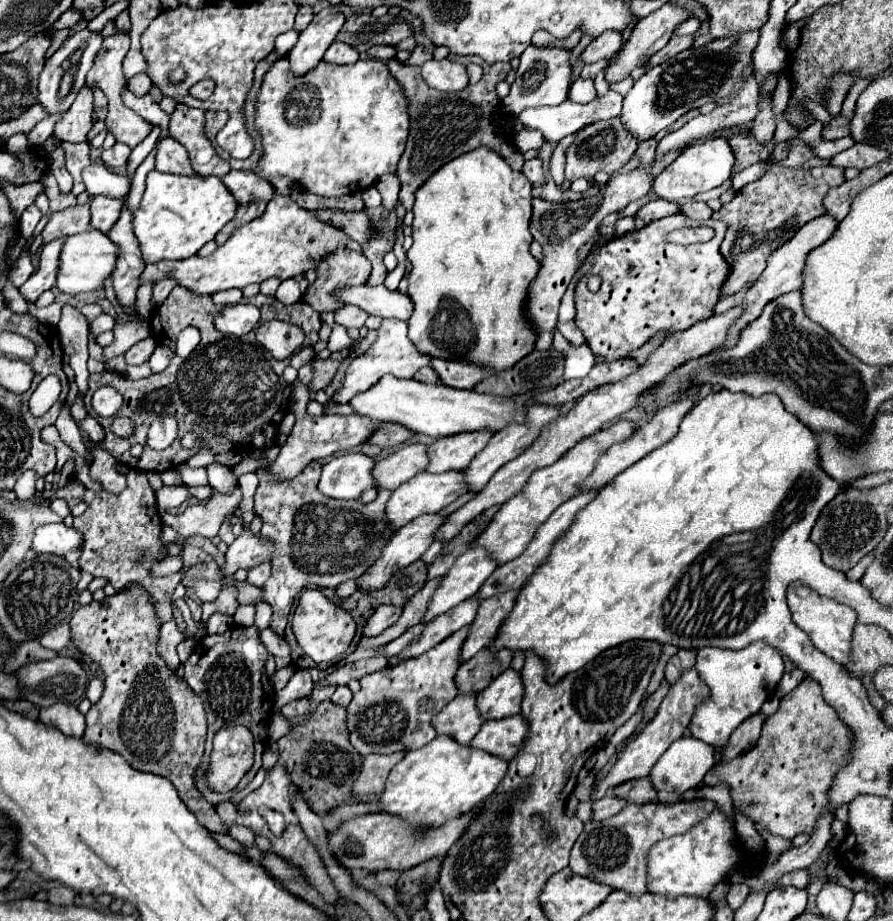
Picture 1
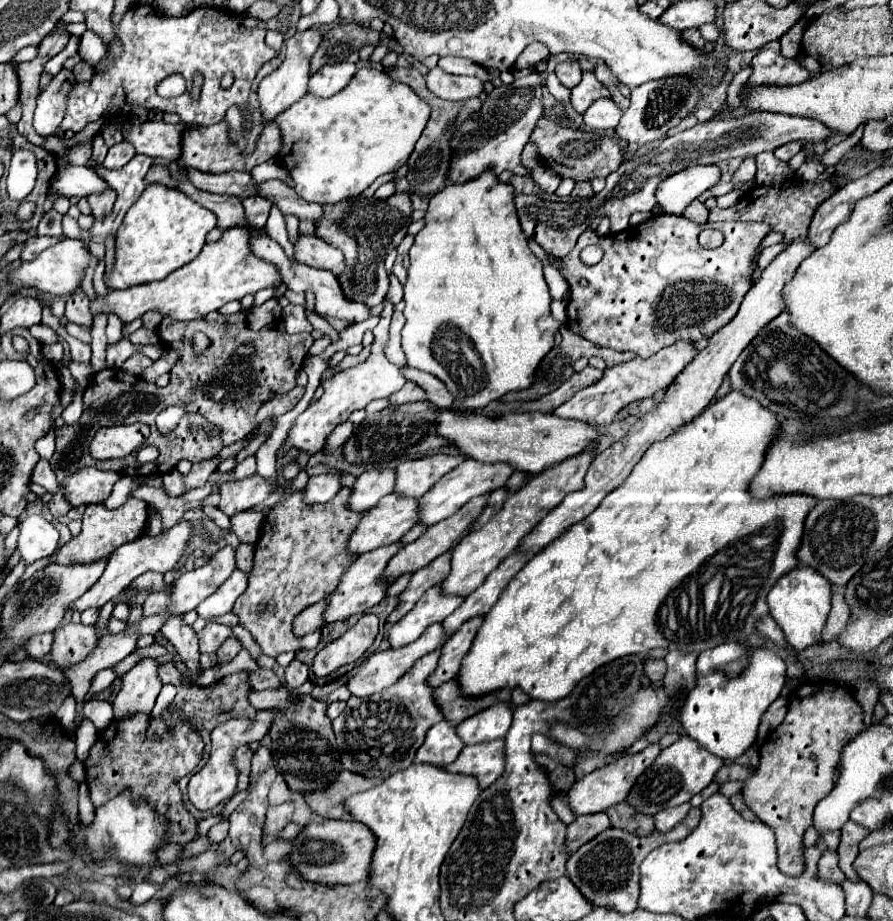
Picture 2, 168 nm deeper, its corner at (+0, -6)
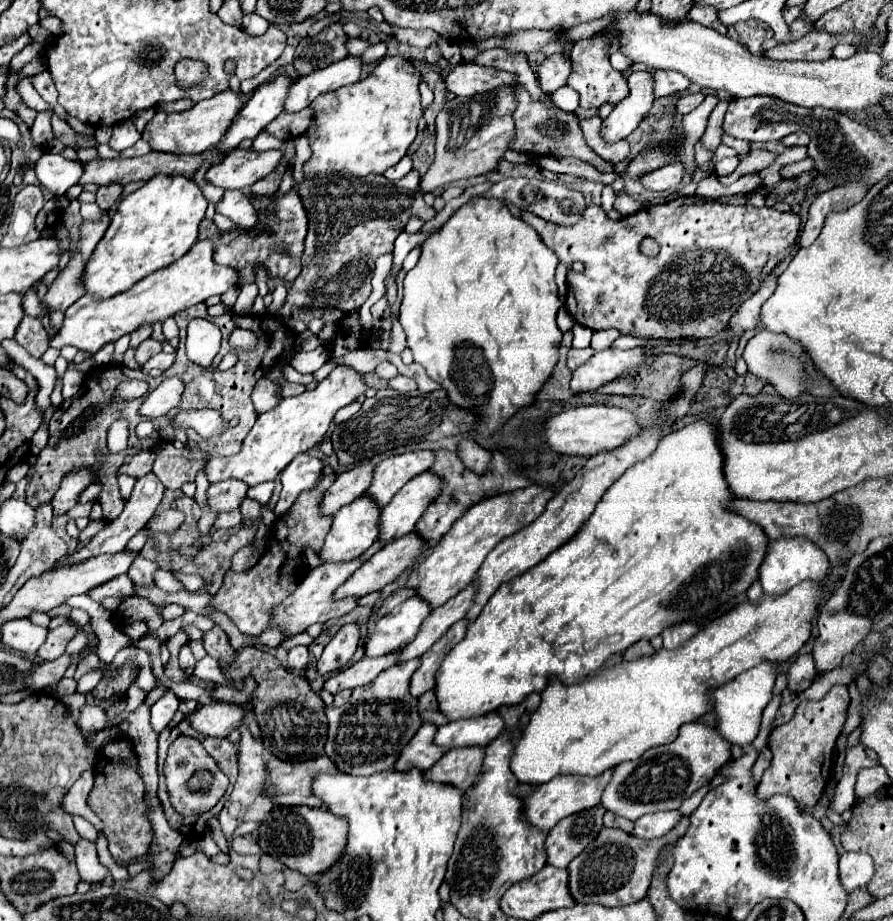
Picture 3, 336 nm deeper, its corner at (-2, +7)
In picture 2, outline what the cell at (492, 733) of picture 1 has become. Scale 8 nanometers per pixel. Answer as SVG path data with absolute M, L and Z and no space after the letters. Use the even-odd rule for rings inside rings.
M502 739L464 747L454 763L446 767L450 773L476 777L480 787L492 785L502 775Z

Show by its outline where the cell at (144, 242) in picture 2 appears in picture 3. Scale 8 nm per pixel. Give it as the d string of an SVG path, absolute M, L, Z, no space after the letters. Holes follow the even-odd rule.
M164 174L150 178L118 204L102 242L96 246L84 270L86 292L108 298L184 256L198 240L198 224L206 208L208 200L194 180Z

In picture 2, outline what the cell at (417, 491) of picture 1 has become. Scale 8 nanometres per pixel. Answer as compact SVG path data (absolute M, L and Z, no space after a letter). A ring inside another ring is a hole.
M390 493L378 501L376 507L366 511L352 531L346 549L352 555L396 543L408 529L414 527L414 499L398 499Z

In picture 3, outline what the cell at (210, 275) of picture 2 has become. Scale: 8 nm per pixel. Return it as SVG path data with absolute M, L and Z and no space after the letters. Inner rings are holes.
M198 240L196 246L192 246L192 250L180 258L180 262L172 262L172 266L166 266L164 270L148 274L148 278L142 278L136 286L132 286L132 290L126 290L124 294L116 294L112 298L96 298L96 294L84 294L66 310L64 324L52 338L50 346L62 348L66 344L72 344L78 350L96 354L106 342L118 340L120 336L134 332L146 322L164 322L176 312L200 304L210 296L224 294L226 290L238 286L238 276L238 270L214 262L212 240Z

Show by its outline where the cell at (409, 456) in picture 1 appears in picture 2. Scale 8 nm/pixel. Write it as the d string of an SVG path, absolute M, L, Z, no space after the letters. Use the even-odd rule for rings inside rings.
M370 469L356 477L352 487L352 495L346 501L350 511L366 511L378 503L384 495L392 493L394 489L394 471L392 469Z

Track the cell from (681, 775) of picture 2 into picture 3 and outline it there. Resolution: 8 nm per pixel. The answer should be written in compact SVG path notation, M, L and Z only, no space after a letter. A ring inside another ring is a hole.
M698 722L684 724L674 742L646 750L640 758L616 766L600 804L628 820L636 820L658 810L676 810L694 790L708 784L716 770L728 760L730 744L716 730Z

